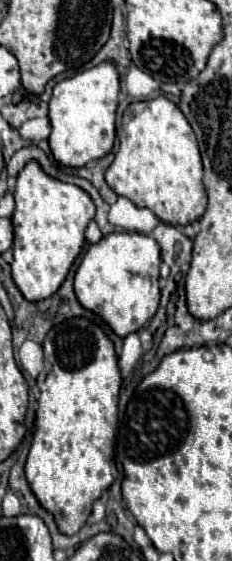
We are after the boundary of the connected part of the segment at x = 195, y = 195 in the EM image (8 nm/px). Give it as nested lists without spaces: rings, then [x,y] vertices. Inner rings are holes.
[[[157,96],[153,100],[129,104],[123,114],[121,128],[117,130],[117,138],[119,149],[113,164],[105,172],[105,180],[115,194],[129,198],[139,208],[149,208],[167,226],[193,224],[205,214],[207,198],[203,192],[203,164],[199,146],[193,128],[171,100],[167,100],[165,96]]]

